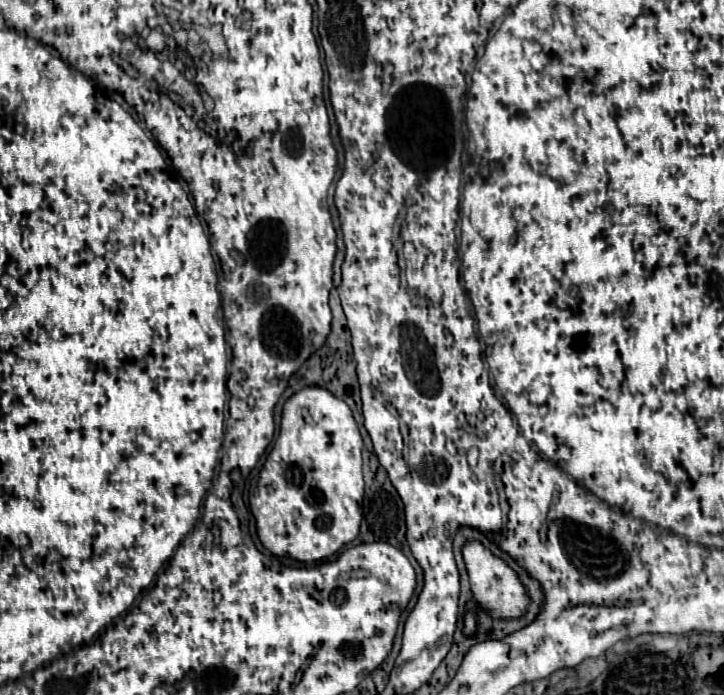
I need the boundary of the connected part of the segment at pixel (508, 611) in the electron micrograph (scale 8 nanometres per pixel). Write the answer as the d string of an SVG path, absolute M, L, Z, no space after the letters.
M465 541L461 553L463 553L467 573L469 573L473 601L481 609L485 609L489 613L489 617L493 617L493 619L519 619L527 613L531 597L527 593L525 583L519 577L519 573L513 567L509 567L507 561L503 561L501 557L495 557L481 541Z

